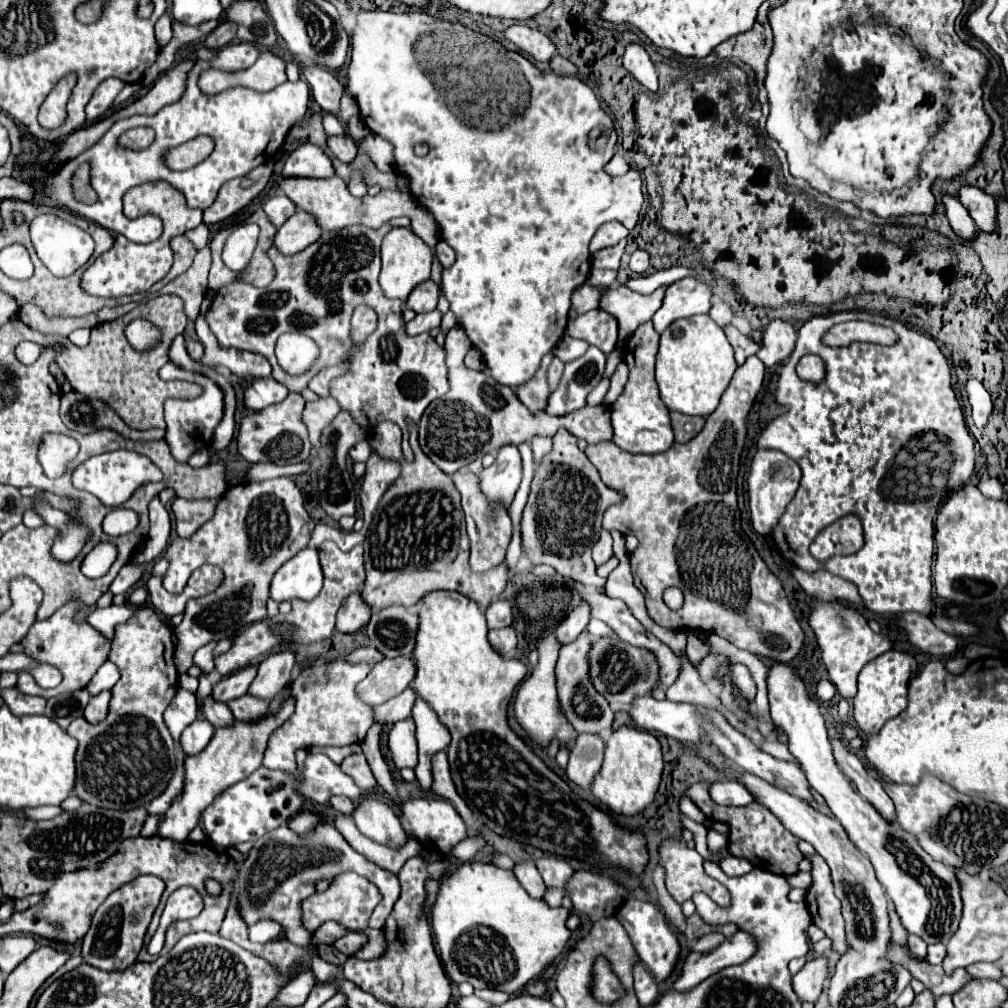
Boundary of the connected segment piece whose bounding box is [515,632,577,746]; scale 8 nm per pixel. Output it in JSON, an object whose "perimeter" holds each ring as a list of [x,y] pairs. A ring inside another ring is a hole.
{"perimeter":[[[549,632],[539,644],[539,664],[533,668],[531,676],[525,682],[521,682],[517,698],[515,698],[515,716],[517,716],[519,724],[541,746],[547,746],[553,736],[557,736],[561,740],[561,744],[569,742],[571,746],[573,746],[573,742],[577,738],[577,732],[573,730],[573,726],[565,720],[563,712],[559,710],[559,700],[557,700],[557,690],[555,690],[555,672],[553,672],[559,650],[561,650],[561,644],[557,644],[555,632]]]}

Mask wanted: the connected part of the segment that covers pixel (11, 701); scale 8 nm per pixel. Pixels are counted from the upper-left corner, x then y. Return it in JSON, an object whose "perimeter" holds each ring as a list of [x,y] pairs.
{"perimeter":[[[17,688],[1,690],[1,698],[5,700],[5,704],[9,706],[9,710],[11,710],[15,716],[43,714],[43,712],[45,712],[45,698],[21,694]]]}

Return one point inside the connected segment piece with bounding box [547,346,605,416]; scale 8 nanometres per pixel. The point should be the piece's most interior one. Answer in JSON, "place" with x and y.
{"place":[582,375]}

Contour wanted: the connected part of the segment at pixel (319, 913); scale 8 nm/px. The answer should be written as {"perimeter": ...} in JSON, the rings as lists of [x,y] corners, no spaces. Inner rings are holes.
{"perimeter":[[[345,872],[345,874],[339,874],[325,892],[315,892],[303,902],[303,924],[309,932],[313,932],[317,930],[319,924],[327,920],[337,920],[351,930],[359,930],[367,926],[367,920],[379,900],[381,900],[381,894],[369,880],[357,876],[355,872]]]}

